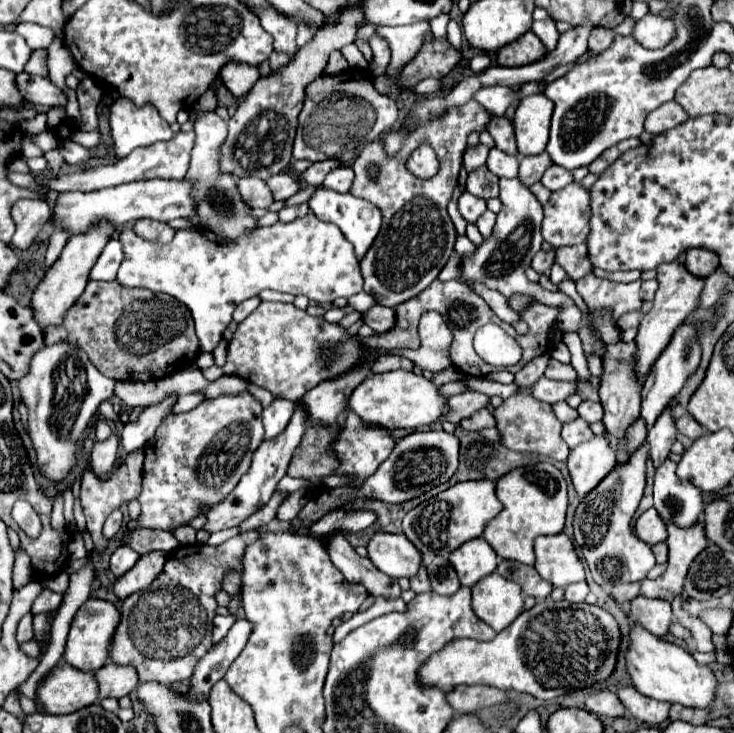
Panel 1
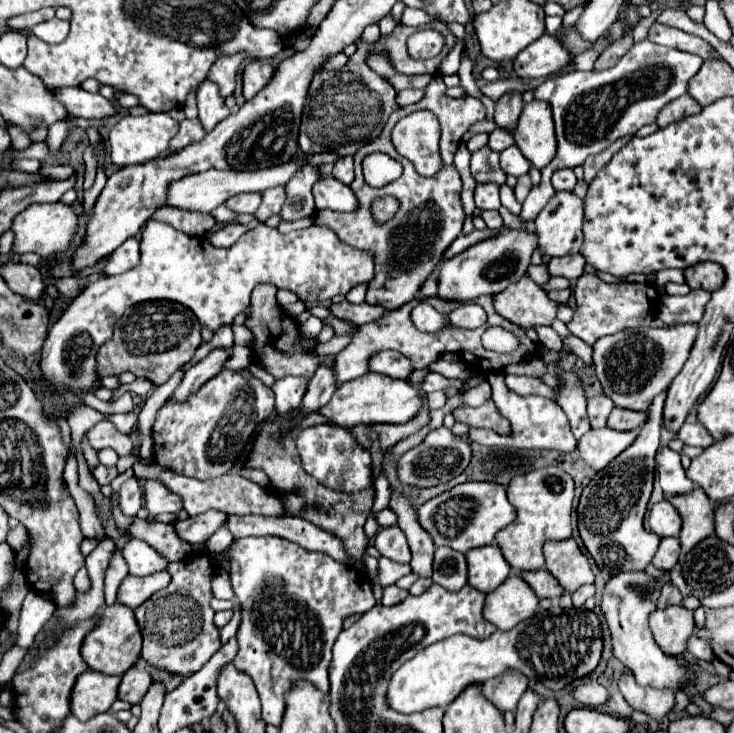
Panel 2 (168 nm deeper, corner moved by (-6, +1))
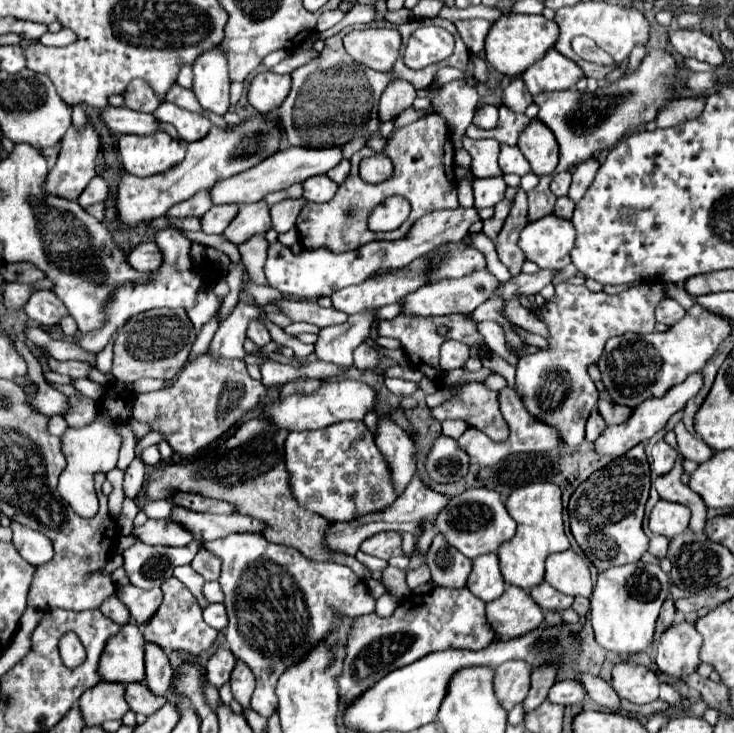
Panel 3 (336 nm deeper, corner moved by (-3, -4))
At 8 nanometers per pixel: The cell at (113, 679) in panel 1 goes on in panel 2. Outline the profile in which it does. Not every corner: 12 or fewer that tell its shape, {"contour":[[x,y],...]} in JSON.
{"contour":[[146,669],[122,675],[118,699],[140,703],[152,683]]}

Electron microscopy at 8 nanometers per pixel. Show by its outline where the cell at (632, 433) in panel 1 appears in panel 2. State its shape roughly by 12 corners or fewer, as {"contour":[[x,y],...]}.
{"contour":[[614,407],[608,417],[612,429],[634,429],[646,413]]}

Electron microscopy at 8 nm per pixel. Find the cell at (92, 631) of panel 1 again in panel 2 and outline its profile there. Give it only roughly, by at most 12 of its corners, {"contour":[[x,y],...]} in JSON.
{"contour":[[102,609],[84,639],[88,667],[124,675],[142,635],[134,611]]}

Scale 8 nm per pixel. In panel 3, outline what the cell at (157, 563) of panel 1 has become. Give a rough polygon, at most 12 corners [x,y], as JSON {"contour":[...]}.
{"contour":[[133,584],[117,588],[117,598],[141,626],[159,608],[159,588]]}

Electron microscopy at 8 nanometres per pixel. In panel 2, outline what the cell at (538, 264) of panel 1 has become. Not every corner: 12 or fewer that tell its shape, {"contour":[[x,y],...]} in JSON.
{"contour":[[526,275],[494,295],[500,317],[526,331],[550,325],[556,303]]}

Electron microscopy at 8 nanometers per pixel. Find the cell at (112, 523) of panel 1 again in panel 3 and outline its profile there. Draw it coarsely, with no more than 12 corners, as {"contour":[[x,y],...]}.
{"contour":[[135,458],[125,470],[125,498],[135,500],[143,490],[145,464]]}

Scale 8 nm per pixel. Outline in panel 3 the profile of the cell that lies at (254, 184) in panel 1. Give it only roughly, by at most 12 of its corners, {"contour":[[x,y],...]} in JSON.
{"contour":[[213,206],[203,218],[205,234],[221,234],[239,206]]}

